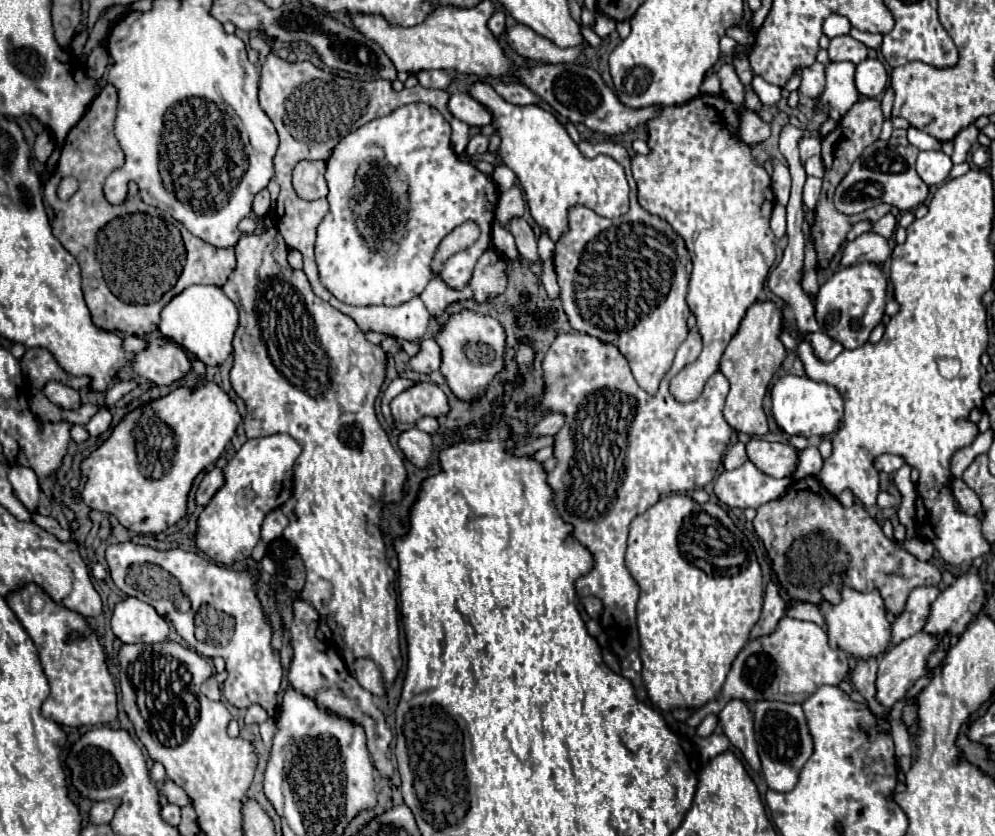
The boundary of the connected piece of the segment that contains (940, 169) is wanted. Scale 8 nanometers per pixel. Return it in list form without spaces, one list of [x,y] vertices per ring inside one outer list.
[[[919,152],[917,156],[917,174],[925,184],[937,186],[949,178],[953,162],[943,152]]]

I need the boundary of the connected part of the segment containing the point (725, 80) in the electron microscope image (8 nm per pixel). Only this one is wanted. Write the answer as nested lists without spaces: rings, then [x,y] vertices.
[[[723,64],[719,68],[719,76],[721,76],[721,94],[727,96],[731,102],[735,102],[739,106],[739,110],[743,108],[743,86],[735,74],[735,68],[731,64]]]

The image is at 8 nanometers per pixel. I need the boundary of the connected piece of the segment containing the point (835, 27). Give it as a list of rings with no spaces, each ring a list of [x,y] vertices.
[[[831,14],[825,24],[823,24],[823,32],[829,36],[829,38],[835,38],[835,36],[843,36],[843,34],[849,34],[851,30],[851,24],[845,16],[839,16],[839,14]]]

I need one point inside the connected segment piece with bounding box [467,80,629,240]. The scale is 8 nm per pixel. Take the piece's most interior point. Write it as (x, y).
(554, 174)

